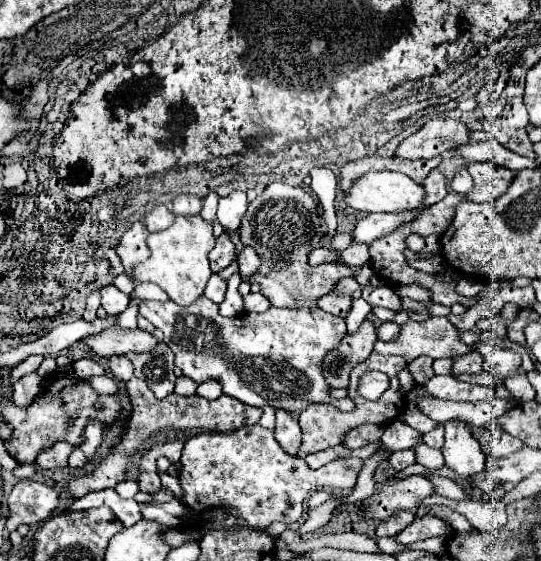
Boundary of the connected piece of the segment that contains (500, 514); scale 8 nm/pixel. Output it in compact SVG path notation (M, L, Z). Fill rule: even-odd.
M432 495L424 501L426 505L432 505L432 503L442 503L442 505L448 505L452 509L458 509L462 515L468 517L468 521L472 523L474 529L480 529L480 531L496 531L500 529L502 525L506 525L506 505L510 503L508 497L502 497L502 499L494 499L494 501L450 501L442 495Z

